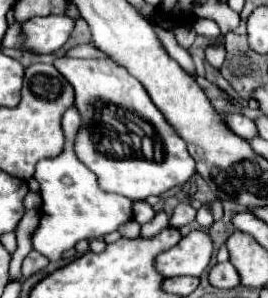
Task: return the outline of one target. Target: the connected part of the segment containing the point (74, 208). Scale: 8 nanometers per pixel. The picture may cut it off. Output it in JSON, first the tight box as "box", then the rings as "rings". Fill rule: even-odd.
{"box":[31,107,133,261],"rings":[[[75,107],[67,109],[63,115],[63,133],[65,133],[65,149],[55,159],[43,159],[37,163],[35,179],[41,189],[41,197],[45,191],[45,207],[41,207],[41,219],[37,229],[31,235],[33,249],[49,257],[49,261],[59,261],[61,253],[73,249],[79,239],[95,239],[103,237],[111,231],[117,231],[119,225],[133,219],[133,201],[129,197],[107,193],[99,187],[97,175],[87,169],[75,155],[75,137],[83,127],[81,115]]]}

